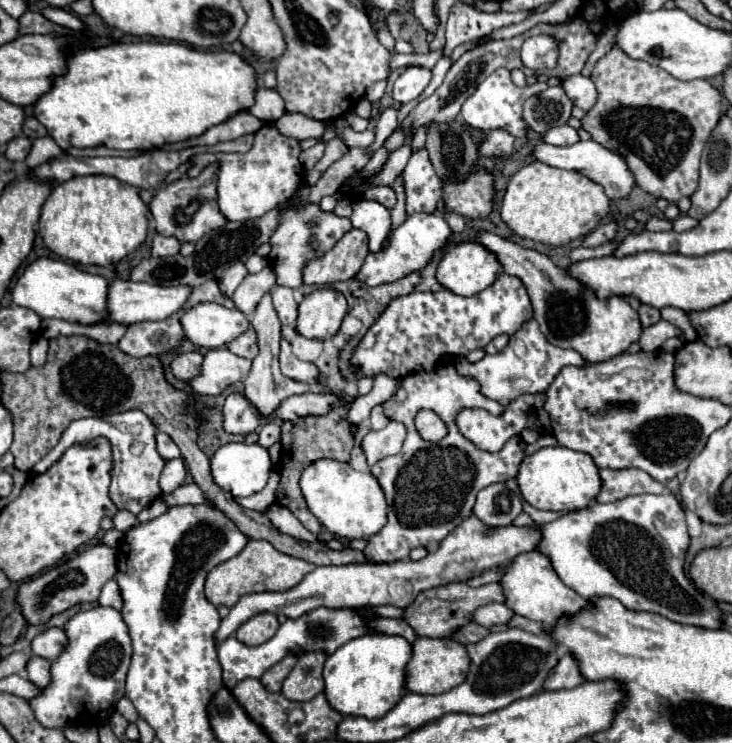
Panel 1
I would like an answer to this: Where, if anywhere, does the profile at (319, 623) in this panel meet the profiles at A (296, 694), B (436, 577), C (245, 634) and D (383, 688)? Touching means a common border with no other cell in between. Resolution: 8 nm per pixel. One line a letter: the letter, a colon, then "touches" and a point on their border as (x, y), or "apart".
A: touches (313, 651)
B: touches (326, 607)
C: touches (260, 643)
D: touches (352, 639)

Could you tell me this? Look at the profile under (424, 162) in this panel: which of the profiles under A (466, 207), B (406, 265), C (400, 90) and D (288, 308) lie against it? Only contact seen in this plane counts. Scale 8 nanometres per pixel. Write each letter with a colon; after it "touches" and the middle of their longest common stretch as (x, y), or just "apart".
A: touches (442, 189)
B: touches (422, 213)
C: apart
D: apart

